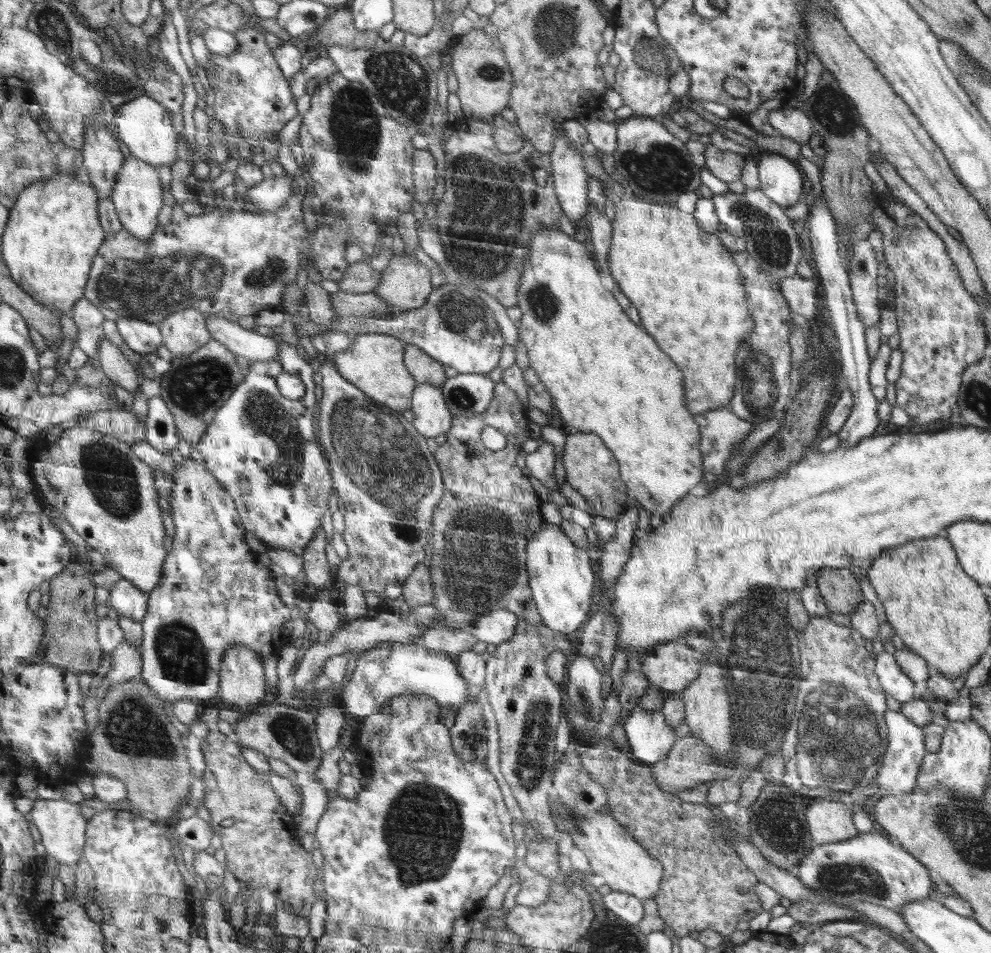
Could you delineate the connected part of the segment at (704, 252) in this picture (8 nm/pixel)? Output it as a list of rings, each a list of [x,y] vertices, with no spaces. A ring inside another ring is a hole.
[[[641,196],[630,198],[630,200],[621,198],[615,203],[615,208],[616,216],[611,226],[613,231],[609,250],[609,269],[611,270],[612,280],[628,296],[628,300],[638,308],[640,320],[642,320],[644,328],[648,328],[648,332],[652,332],[652,336],[656,336],[656,344],[660,344],[660,348],[664,348],[664,352],[668,352],[668,356],[672,356],[672,360],[676,360],[676,366],[682,370],[684,382],[686,382],[684,384],[684,390],[686,390],[684,394],[686,394],[686,406],[688,406],[688,410],[692,414],[704,414],[709,410],[730,406],[736,391],[734,386],[738,382],[738,372],[734,368],[734,356],[736,356],[736,350],[738,350],[740,342],[744,340],[744,336],[751,334],[752,328],[754,328],[754,322],[750,318],[750,310],[748,310],[748,304],[746,304],[748,292],[745,289],[745,280],[741,274],[739,265],[736,264],[733,256],[730,256],[730,252],[720,244],[718,235],[710,234],[710,232],[706,232],[703,228],[700,228],[700,224],[695,220],[692,213],[686,214],[677,210],[675,206],[653,203]]]

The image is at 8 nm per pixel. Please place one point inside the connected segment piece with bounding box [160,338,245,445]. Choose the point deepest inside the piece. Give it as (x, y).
(196, 387)

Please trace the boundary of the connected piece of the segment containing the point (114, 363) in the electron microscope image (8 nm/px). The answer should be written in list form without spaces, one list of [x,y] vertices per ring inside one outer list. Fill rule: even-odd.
[[[104,339],[100,347],[99,359],[109,377],[118,385],[132,393],[140,390],[142,380],[138,376],[138,370],[124,356],[122,348]]]

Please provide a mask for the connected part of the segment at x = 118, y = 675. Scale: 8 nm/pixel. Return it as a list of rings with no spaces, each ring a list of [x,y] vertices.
[[[128,640],[112,653],[112,659],[112,668],[104,677],[97,691],[98,708],[104,703],[104,699],[108,697],[108,691],[114,687],[114,684],[140,678],[144,672],[141,648],[136,648]]]

